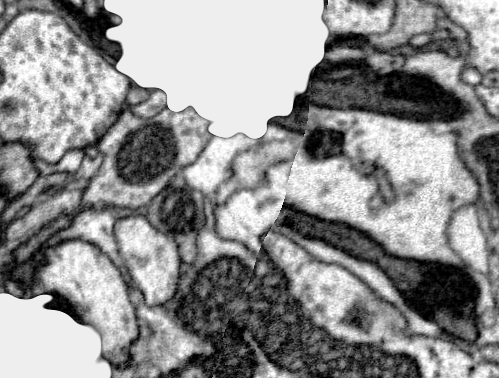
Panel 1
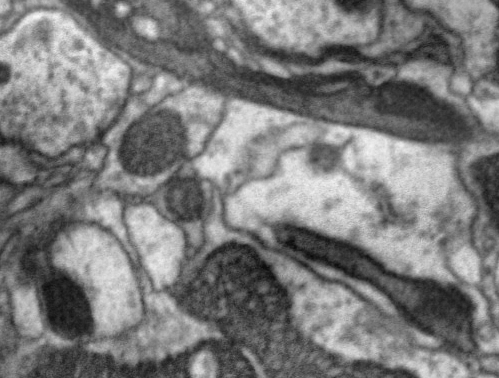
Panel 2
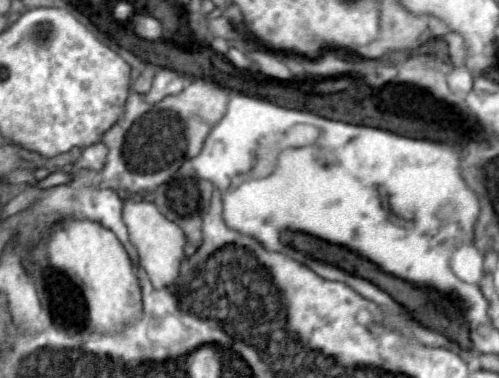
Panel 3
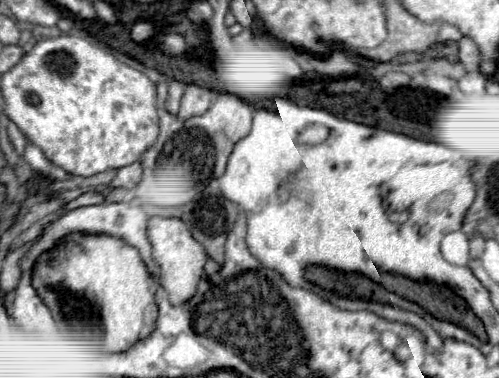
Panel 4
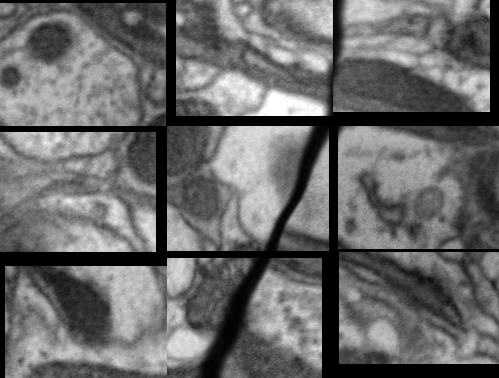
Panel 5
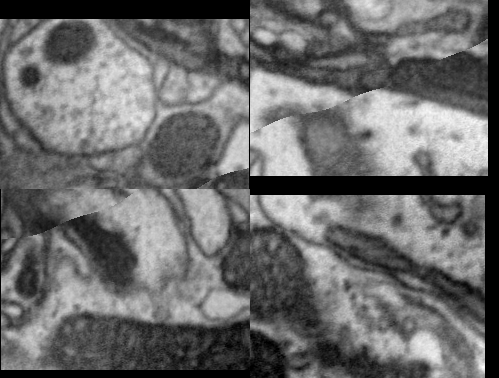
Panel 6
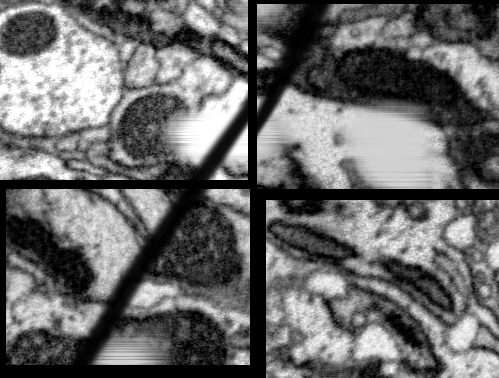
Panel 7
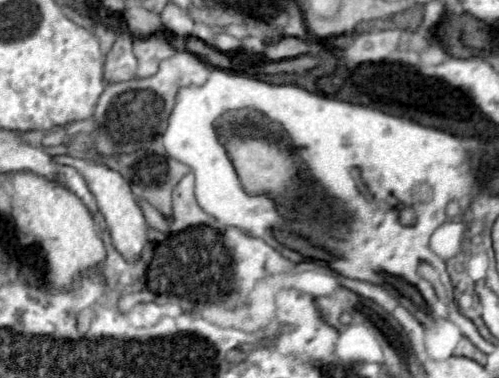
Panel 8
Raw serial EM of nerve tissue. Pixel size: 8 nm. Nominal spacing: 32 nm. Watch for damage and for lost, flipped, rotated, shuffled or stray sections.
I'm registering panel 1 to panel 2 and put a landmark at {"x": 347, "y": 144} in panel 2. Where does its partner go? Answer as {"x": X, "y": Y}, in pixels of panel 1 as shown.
{"x": 349, "y": 129}

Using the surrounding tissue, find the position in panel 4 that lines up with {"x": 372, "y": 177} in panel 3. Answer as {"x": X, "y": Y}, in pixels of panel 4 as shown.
{"x": 377, "y": 177}

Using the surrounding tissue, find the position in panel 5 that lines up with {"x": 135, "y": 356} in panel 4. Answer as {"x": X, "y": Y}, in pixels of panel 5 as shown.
{"x": 145, "y": 353}

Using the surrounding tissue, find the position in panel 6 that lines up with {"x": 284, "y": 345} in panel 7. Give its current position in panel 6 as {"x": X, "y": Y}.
{"x": 333, "y": 341}

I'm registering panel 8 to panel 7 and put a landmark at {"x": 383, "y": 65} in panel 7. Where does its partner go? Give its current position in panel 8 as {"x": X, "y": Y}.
{"x": 396, "y": 77}

